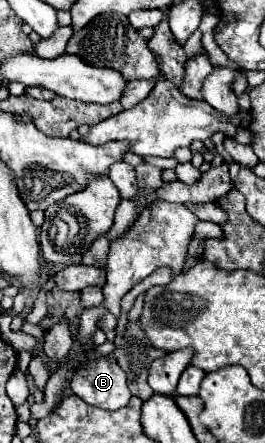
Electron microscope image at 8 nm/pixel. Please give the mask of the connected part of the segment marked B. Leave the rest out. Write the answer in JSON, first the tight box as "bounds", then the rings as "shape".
{"bounds":[71,356,131,410],"shape":[[[113,356],[95,358],[93,362],[89,360],[81,364],[71,378],[71,390],[87,404],[105,410],[123,408],[131,398],[127,374],[119,368]]]}

